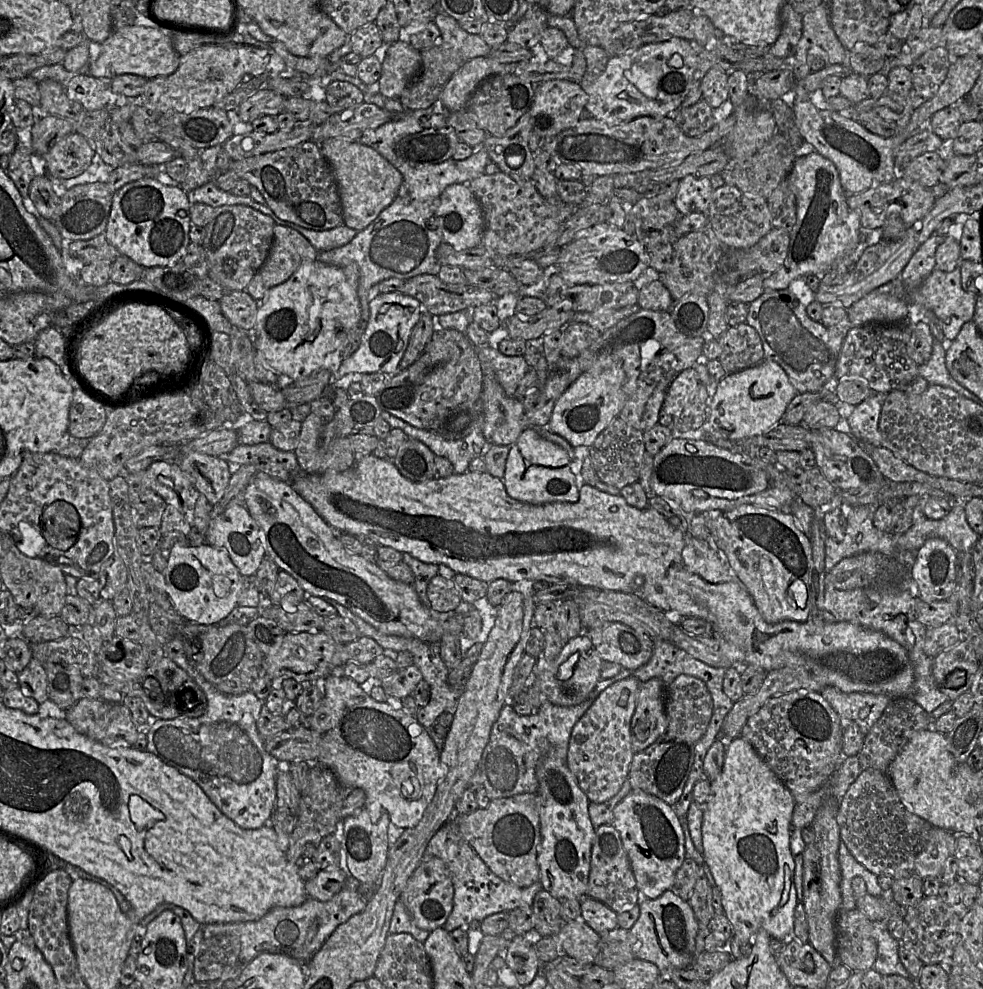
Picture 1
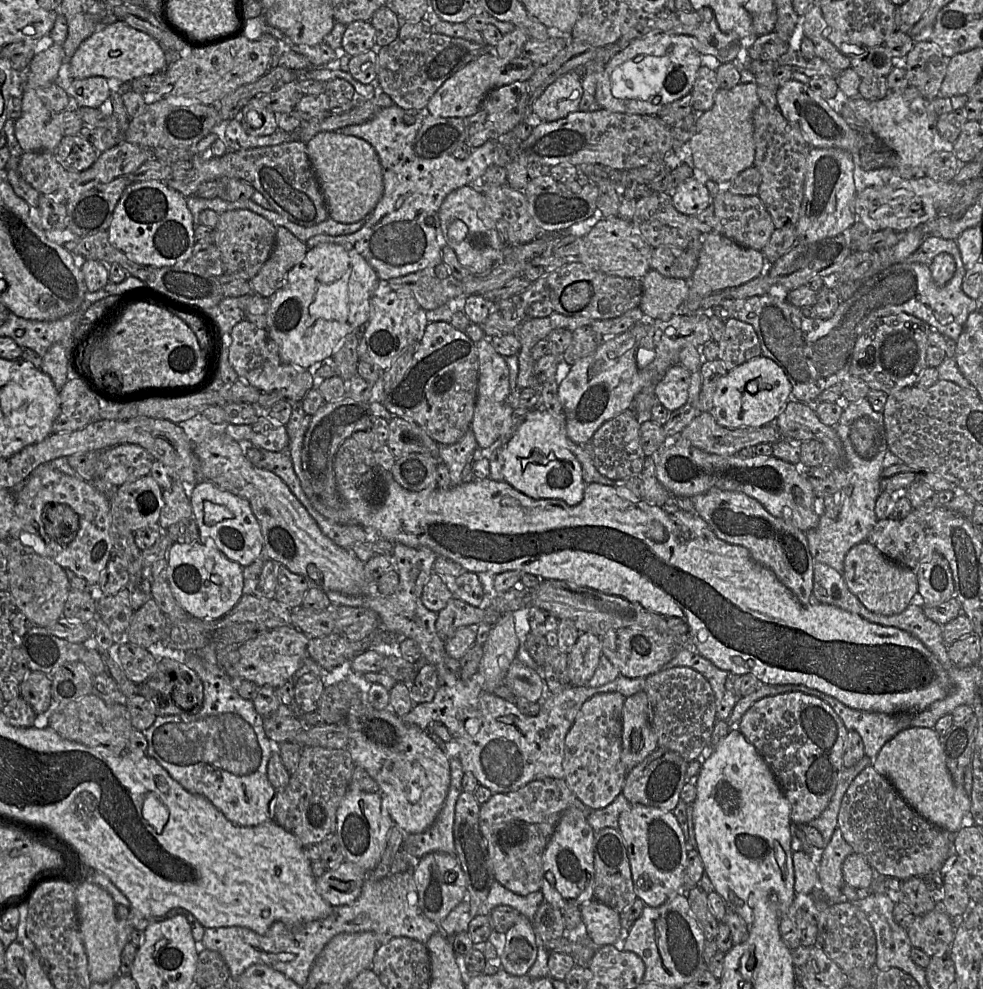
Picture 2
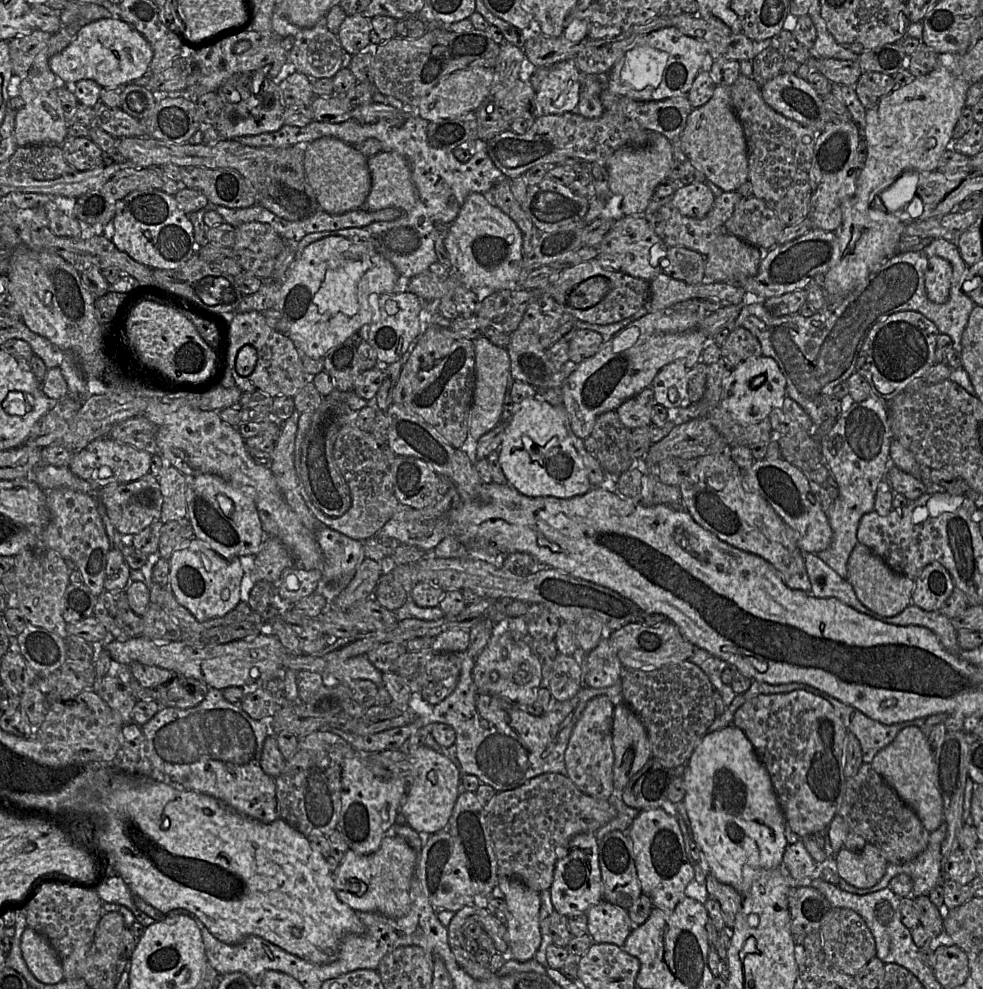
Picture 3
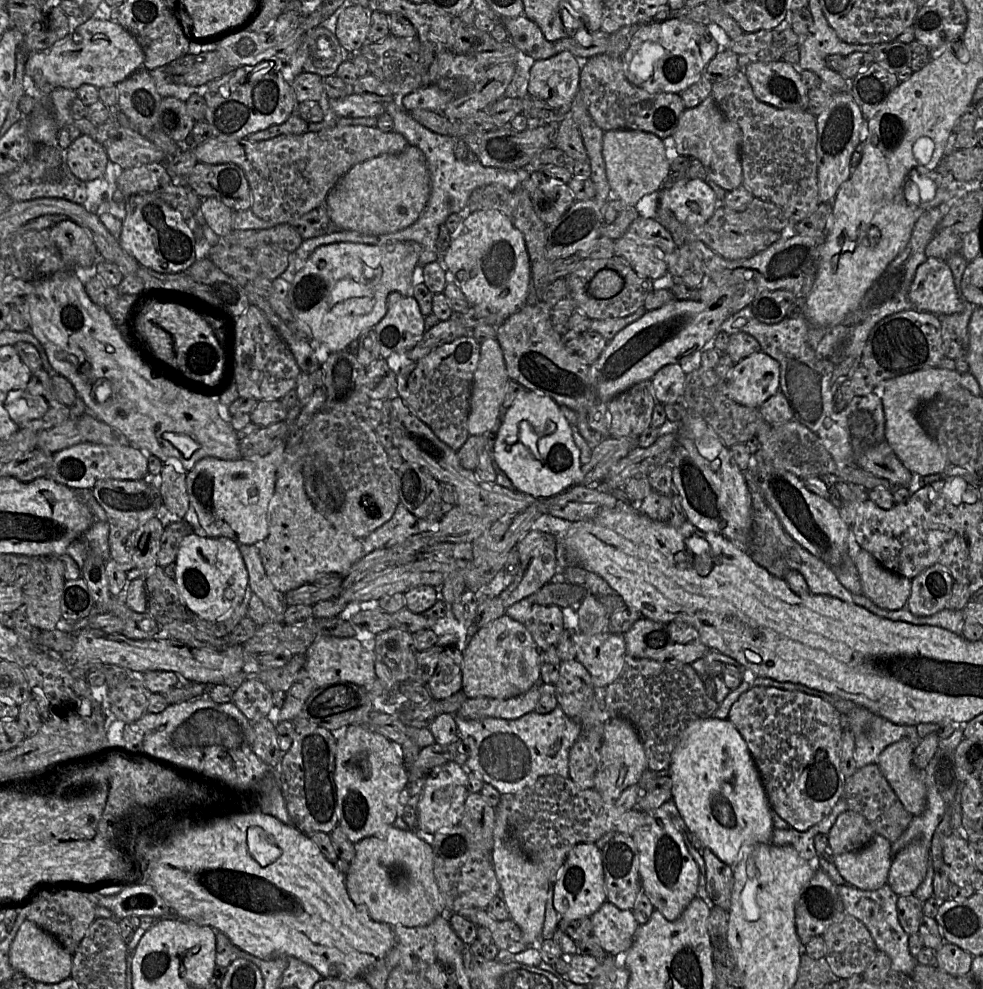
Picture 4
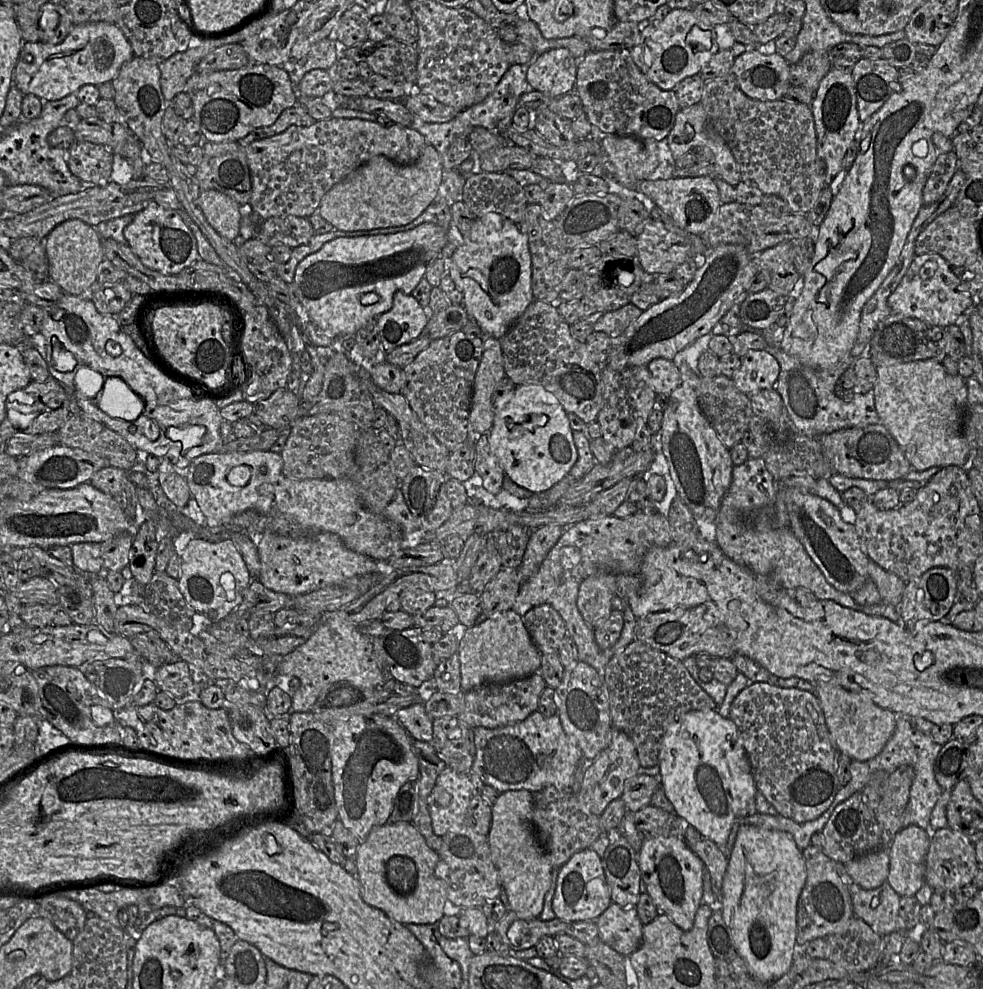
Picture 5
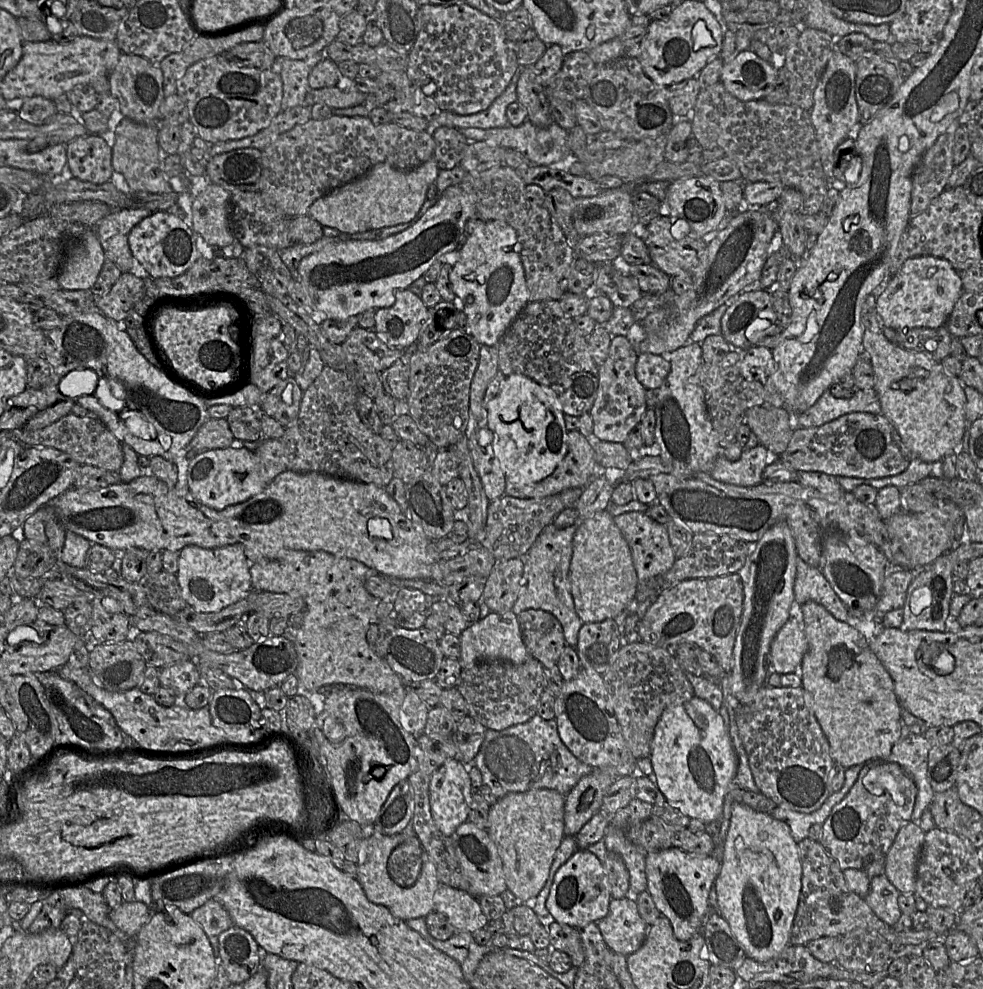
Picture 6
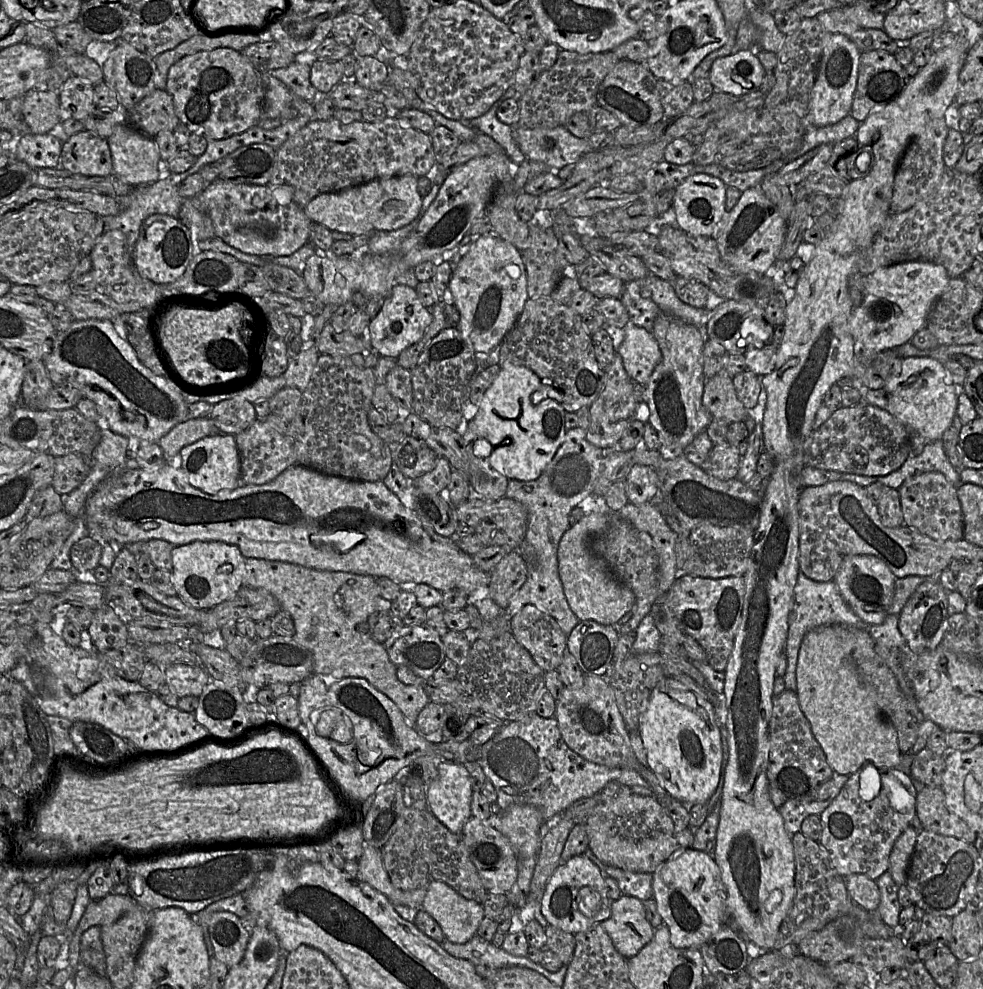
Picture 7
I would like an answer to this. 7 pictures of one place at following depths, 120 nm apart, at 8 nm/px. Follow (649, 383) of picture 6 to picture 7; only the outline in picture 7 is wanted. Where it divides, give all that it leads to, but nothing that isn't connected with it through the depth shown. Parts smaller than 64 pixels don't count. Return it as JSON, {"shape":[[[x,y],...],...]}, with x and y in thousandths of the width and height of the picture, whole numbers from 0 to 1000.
{"shape":[[[644,330],[635,336],[635,342],[628,352],[634,370],[644,384],[657,389],[666,371],[671,367],[673,358],[662,336]]]}

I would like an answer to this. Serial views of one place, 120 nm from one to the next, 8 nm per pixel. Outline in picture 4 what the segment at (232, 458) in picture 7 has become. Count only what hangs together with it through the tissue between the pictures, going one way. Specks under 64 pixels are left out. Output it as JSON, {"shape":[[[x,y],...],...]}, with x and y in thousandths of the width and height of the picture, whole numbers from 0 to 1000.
{"shape":[[[291,444],[269,461],[226,465],[203,464],[189,479],[193,512],[210,543],[230,543],[241,550],[262,551],[273,542],[273,511],[278,502],[281,478],[288,466]]]}

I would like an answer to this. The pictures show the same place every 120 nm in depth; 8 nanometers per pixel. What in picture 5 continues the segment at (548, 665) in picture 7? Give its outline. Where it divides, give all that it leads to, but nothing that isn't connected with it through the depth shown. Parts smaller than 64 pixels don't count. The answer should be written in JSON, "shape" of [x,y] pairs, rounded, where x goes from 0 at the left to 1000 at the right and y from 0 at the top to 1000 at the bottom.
{"shape":[[[558,611],[539,616],[532,623],[533,632],[550,661],[568,660],[577,641],[570,621]]]}

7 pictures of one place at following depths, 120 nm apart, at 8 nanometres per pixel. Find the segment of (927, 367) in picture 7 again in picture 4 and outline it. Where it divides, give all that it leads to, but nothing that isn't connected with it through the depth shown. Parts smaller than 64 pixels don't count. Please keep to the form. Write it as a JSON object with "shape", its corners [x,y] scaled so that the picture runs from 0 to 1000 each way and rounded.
{"shape":[[[948,371],[898,385],[890,391],[888,396],[895,399],[900,418],[900,444],[918,469],[926,477],[937,481],[954,479],[959,478],[963,470],[966,469],[962,457],[957,454],[955,449],[938,432],[934,424],[934,416],[940,407],[947,405],[955,398],[970,391],[979,391],[977,390],[977,379],[973,374]]]}

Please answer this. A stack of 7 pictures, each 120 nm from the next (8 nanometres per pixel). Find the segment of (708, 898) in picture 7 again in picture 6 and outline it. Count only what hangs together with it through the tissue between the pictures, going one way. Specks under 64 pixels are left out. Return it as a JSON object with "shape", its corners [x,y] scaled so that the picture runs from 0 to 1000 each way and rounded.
{"shape":[[[681,857],[657,863],[658,901],[668,919],[678,927],[685,938],[686,946],[691,951],[699,951],[708,943],[715,942],[716,928],[722,921],[721,903],[732,882],[733,873],[724,865],[699,862],[690,857]]]}

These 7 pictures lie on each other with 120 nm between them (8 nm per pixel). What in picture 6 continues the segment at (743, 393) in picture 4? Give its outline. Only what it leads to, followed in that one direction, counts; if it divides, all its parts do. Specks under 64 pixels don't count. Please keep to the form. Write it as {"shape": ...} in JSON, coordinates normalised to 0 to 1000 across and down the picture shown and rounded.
{"shape":[[[763,351],[755,357],[753,384],[772,385],[776,389],[788,375],[785,354],[779,351]]]}

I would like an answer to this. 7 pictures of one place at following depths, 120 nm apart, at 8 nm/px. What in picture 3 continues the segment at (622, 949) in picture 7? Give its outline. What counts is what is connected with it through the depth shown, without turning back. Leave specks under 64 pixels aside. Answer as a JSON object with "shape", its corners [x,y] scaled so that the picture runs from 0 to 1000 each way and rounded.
{"shape":[[[615,910],[601,916],[596,922],[597,943],[603,953],[621,953],[634,958],[645,935],[639,921]]]}

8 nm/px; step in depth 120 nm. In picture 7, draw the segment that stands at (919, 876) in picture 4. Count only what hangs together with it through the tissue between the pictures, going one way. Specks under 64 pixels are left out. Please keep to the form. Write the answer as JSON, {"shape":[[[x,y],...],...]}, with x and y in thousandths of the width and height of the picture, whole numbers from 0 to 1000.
{"shape":[[[924,835],[911,849],[904,869],[904,883],[914,896],[921,895],[934,839]]]}

